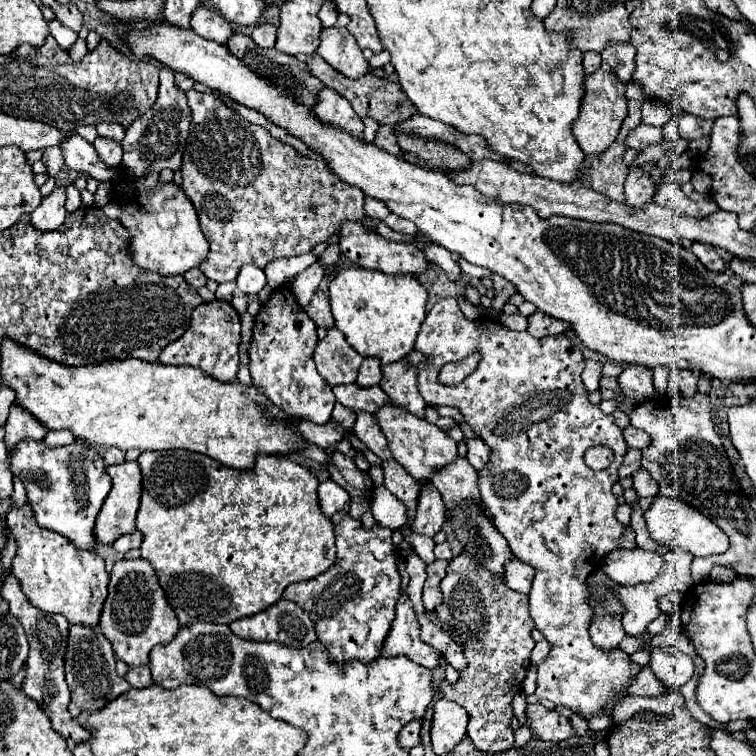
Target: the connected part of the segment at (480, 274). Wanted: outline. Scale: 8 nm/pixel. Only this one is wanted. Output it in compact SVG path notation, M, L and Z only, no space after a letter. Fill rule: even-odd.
M459 258L457 262L459 262L461 270L463 270L467 276L471 276L471 278L489 278L489 276L491 276L491 272L489 272L489 270L479 268L479 266L473 266L473 264L469 264L469 262L467 262L467 260L463 260L463 258Z

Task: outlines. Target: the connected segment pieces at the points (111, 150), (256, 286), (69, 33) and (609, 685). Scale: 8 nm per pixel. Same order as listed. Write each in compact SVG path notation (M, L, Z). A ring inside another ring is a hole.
M99 136L99 138L93 142L93 146L95 146L99 158L105 160L105 164L109 164L109 166L121 164L121 144L117 144L117 142L109 140L109 138L101 138L101 136Z
M247 264L239 270L239 276L237 276L237 288L243 292L243 294L257 294L265 284L265 274L261 268L255 268L253 264Z
M51 20L51 22L49 22L49 34L51 34L51 36L57 40L57 44L63 46L65 50L71 50L73 44L77 42L77 38L79 38L77 32L73 32L71 28L63 26L59 20Z
M451 298L439 300L439 304L427 312L415 342L415 350L431 356L431 364L419 366L417 378L417 388L427 406L455 406L471 430L491 448L489 464L479 470L481 502L493 516L499 532L509 542L513 556L525 564L533 564L537 570L533 588L529 592L529 610L537 630L543 632L547 642L553 646L547 658L537 666L535 694L571 708L585 720L591 720L597 714L611 716L615 706L627 696L625 688L637 678L641 666L635 664L621 648L603 652L603 648L595 648L595 644L591 644L589 624L593 610L589 606L585 580L593 570L599 568L599 562L603 556L607 556L607 552L621 546L623 534L627 530L627 526L613 518L617 498L611 492L611 486L619 480L617 468L627 452L627 442L623 440L623 430L615 424L613 416L603 414L599 406L587 400L589 392L581 382L581 372L585 370L585 358L581 350L575 348L565 334L533 338L527 330L509 330L489 316L467 320L459 310L457 300ZM473 352L481 354L479 366L473 374L469 374L457 386L439 384L437 378L443 364L459 362ZM597 444L611 448L615 454L611 466L605 470L591 470L583 460L585 452Z

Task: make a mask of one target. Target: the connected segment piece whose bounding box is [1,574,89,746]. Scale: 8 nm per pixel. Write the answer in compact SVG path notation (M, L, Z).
M9 574L1 588L1 596L9 602L9 612L23 624L29 640L29 658L27 658L27 676L23 682L23 690L29 698L39 702L43 712L51 718L51 726L71 744L87 742L89 734L85 728L75 722L75 718L69 714L67 706L71 700L71 690L65 682L65 672L63 672L63 656L65 656L65 646L67 646L67 632L69 632L69 622L61 614L47 614L33 604L29 604L27 596L21 592L19 580Z

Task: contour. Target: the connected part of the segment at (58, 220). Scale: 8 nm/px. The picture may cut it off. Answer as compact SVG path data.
M55 186L49 196L43 196L41 204L31 214L31 224L35 224L35 228L47 232L47 230L57 230L63 224L67 216L65 188L67 186Z

